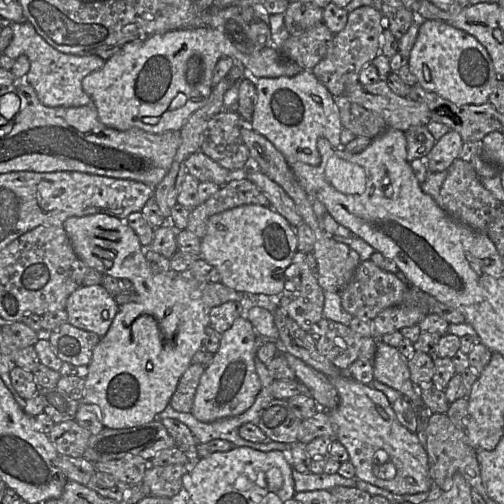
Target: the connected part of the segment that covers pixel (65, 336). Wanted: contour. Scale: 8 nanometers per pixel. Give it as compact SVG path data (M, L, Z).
M66 322L56 330L45 333L56 355L75 366L87 367L94 348L101 337L91 331L77 328Z

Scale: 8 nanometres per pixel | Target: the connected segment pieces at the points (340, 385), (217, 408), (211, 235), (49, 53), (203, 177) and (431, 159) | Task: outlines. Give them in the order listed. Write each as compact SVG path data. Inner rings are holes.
M343 373L336 378L330 379L332 380L334 386L338 391L339 404L334 410L329 412L329 416L331 418L332 424L334 425L335 438L346 448L349 454L349 462L351 462L355 468L355 477L374 486L385 489L396 495L417 494L421 492L427 492L432 489L434 486L433 481L430 478L427 452L422 446L418 434L410 432L407 428L400 424L387 397L382 392L372 388L370 385L365 385L361 382L354 380L346 373Z
M244 316L238 317L232 326L221 334L220 347L212 362L201 375L191 413L201 422L214 422L238 416L254 403L261 382L256 372L255 357L258 336L251 322Z
M241 205L221 213L212 216L208 221L207 230L205 236L202 238L201 242L201 257L207 261L209 264L213 265L221 275L221 283L239 292L247 292L252 294L265 294L265 295L276 295L280 296L285 290L286 284L290 285L289 280L283 277L283 272L292 263L293 257L297 252L297 236L296 230L293 228L289 222L278 212L276 212L271 207L263 207L260 205Z
M27 21L11 24L13 38L3 54L14 60L20 56L27 56L30 68L24 77L24 83L31 85L40 102L48 107L81 107L92 105L91 98L82 87L83 79L105 64L105 60L97 56L77 56L62 53L50 46L34 27Z
M202 151L192 153L186 159L185 166L188 173L200 182L213 182L221 187L243 175L243 171L230 171L220 166Z
M455 130L444 134L436 141L432 150L427 155L427 167L430 172L441 172L447 170L458 158L464 144L461 135Z

